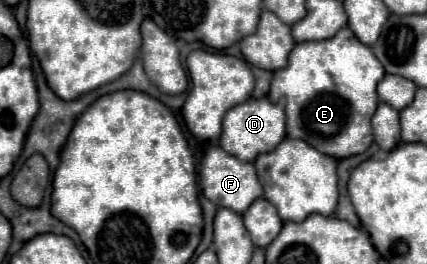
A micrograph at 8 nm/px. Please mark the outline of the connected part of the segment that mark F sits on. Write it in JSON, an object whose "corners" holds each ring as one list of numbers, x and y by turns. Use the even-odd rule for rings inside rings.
{"corners":[[210,146,208,152,204,154,204,160,200,164,200,172,198,172,198,180,200,180,200,188,202,194,214,202,216,206,222,208,230,208,238,214,242,214,258,196,262,196,262,184,258,182,256,176,256,168,252,162,240,162,236,156,230,156,228,152,224,152,220,146]]}

